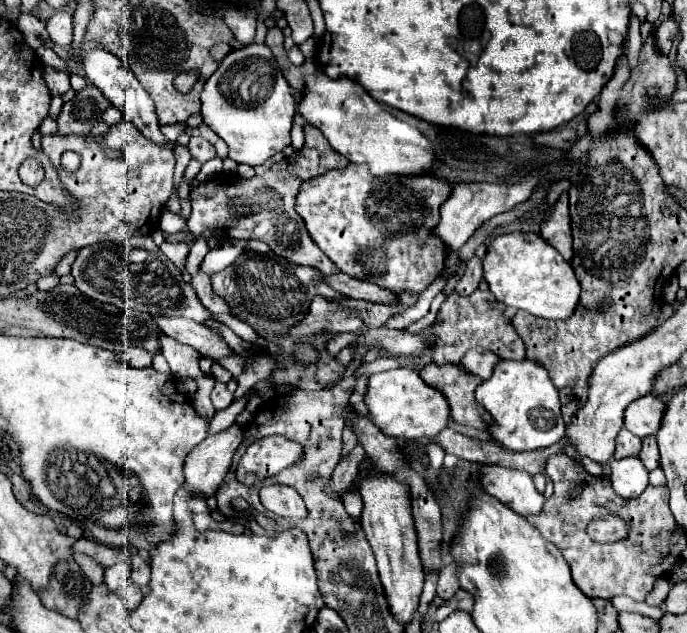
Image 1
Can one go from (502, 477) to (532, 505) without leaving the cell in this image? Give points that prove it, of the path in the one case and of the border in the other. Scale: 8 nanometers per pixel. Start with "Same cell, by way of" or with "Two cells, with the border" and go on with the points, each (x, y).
Same cell, by way of (517, 495)

